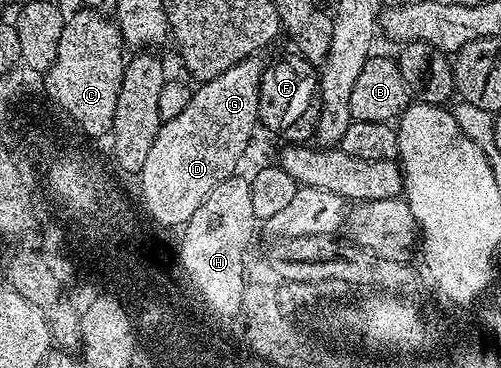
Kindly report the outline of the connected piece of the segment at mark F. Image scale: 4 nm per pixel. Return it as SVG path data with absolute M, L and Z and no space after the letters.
M292 54L286 60L277 60L268 65L262 75L259 90L258 118L264 127L278 137L286 136L289 142L305 142L314 131L318 113L309 112L309 107L318 99L318 69L300 54Z

